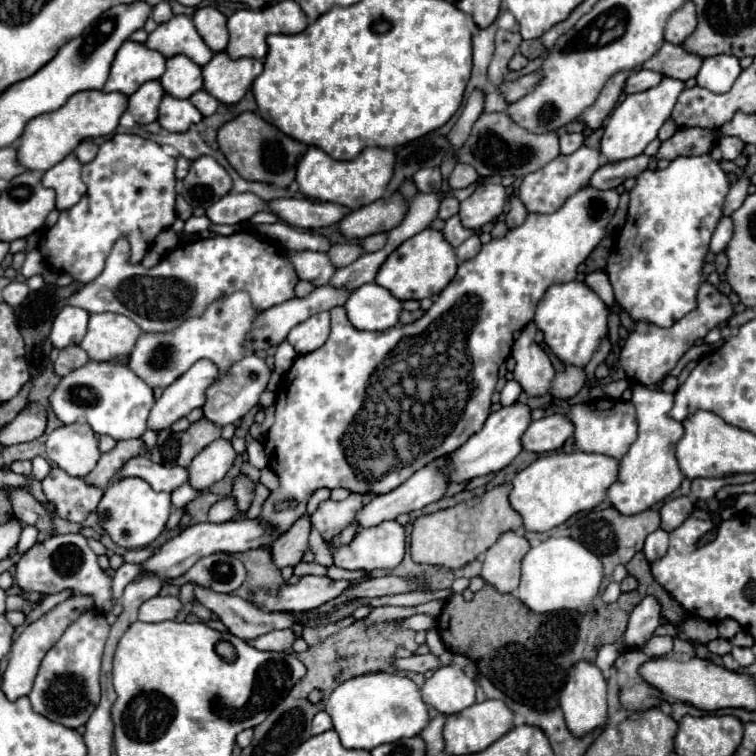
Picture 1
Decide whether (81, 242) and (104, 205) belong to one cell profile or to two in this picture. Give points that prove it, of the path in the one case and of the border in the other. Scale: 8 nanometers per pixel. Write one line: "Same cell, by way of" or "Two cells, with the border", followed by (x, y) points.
Same cell, by way of (101, 221)

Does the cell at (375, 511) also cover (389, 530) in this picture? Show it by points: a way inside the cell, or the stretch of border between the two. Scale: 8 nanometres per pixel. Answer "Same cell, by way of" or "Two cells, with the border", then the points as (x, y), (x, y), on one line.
Two cells, with the border (330, 549), (350, 545), (362, 528), (375, 527), (375, 525), (380, 525), (386, 520), (395, 520)

